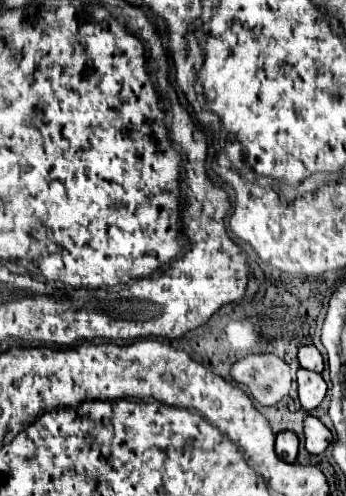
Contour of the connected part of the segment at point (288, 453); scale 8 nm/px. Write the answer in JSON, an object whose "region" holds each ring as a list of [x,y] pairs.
{"region":[[[292,431],[276,435],[276,455],[286,463],[294,463],[298,455],[298,437]]]}

